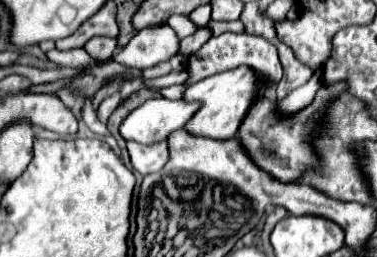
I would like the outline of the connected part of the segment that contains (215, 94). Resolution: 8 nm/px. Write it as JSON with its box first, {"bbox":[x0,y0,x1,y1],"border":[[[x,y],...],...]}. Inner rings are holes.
{"bbox":[185,65,271,139],"border":[[[241,65],[211,77],[205,77],[197,83],[193,83],[187,91],[185,91],[185,101],[201,101],[203,107],[193,115],[193,119],[185,125],[187,131],[191,131],[193,135],[203,135],[209,139],[231,139],[233,135],[237,135],[241,121],[245,119],[245,115],[249,113],[249,109],[253,107],[253,103],[265,95],[265,91],[271,87],[269,81],[265,81],[261,75],[257,75],[251,67]]]}

